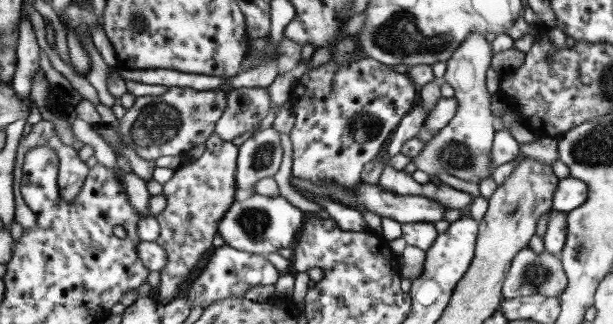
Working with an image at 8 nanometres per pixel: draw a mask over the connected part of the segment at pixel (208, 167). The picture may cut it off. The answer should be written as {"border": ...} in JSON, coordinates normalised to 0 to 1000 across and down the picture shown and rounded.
{"border":[[[346,410],[334,444],[333,472],[323,491],[316,491],[310,506],[295,509],[287,522],[281,549],[271,568],[266,568],[264,602],[271,608],[271,642],[251,667],[261,688],[261,722],[253,744],[272,784],[271,815],[261,836],[263,873],[253,892],[254,904],[251,904],[258,938],[277,932],[284,923],[284,914],[290,914],[297,889],[303,889],[308,864],[346,781],[349,731],[357,722],[356,688],[375,642],[375,633],[385,620],[390,451],[382,448],[378,435],[359,426],[352,410]]]}

